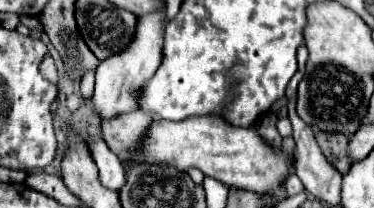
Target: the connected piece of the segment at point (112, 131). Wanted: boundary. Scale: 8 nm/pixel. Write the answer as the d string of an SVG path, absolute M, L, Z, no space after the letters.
M140 110L136 112L126 112L116 118L102 118L100 120L100 132L110 150L118 158L128 158L132 154L132 148L138 146L140 138L144 136L144 130L150 126L150 118L142 114Z

